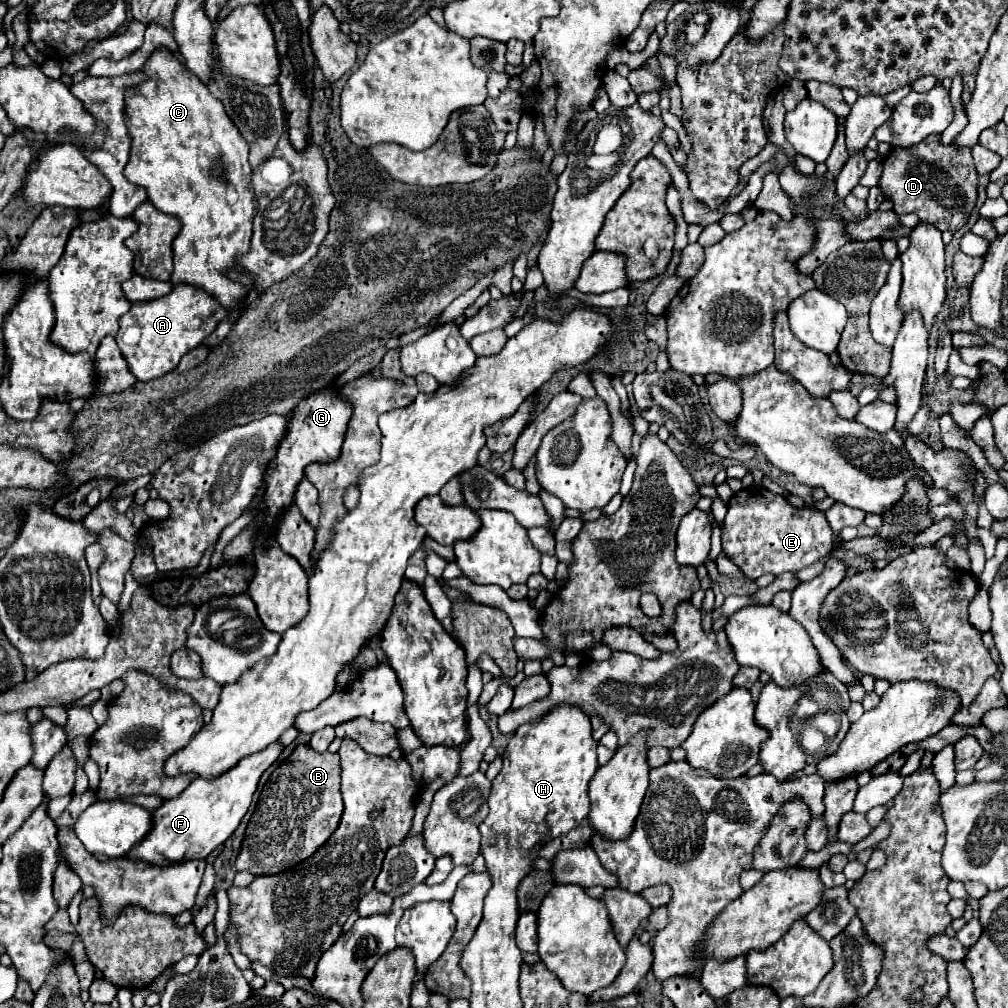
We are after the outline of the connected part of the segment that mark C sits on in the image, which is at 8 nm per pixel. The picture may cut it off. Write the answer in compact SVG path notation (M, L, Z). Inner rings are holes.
M158 47L148 59L146 63L142 65L140 73L146 75L146 81L138 85L138 89L128 89L126 93L126 121L128 121L128 133L130 133L130 141L132 141L132 147L130 147L130 161L126 163L124 167L124 177L130 181L130 183L136 183L140 187L146 189L148 193L148 201L158 209L158 211L164 211L164 213L170 213L170 215L176 215L180 221L182 221L182 231L178 233L178 237L174 239L174 271L172 271L172 283L188 283L188 285L196 285L198 289L204 289L206 293L214 295L224 307L230 309L230 317L226 321L222 321L218 325L218 329L204 341L206 345L214 347L218 345L218 341L222 337L226 337L226 333L234 327L236 323L236 317L240 315L240 311L244 309L244 287L240 283L234 283L226 277L226 269L236 269L240 267L236 263L236 253L240 251L246 251L250 247L250 237L252 237L252 217L256 213L256 199L254 199L254 193L252 193L252 185L250 185L250 175L252 175L252 167L248 163L248 143L244 141L244 137L240 137L240 131L236 129L236 125L230 121L230 117L224 113L224 107L220 105L220 101L216 101L216 97L212 97L212 93L208 91L208 87L194 75L190 73L168 49L164 47ZM216 163L220 165L220 171L214 173L214 167Z

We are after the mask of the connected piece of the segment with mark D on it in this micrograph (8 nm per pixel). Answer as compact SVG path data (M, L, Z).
M928 137L908 149L894 147L884 159L884 173L878 187L894 201L896 213L916 213L920 221L936 225L940 231L958 231L966 225L978 199L978 173L968 149L942 145L940 137Z

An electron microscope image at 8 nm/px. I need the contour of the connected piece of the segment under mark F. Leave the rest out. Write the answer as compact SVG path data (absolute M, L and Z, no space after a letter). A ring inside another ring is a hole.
M274 741L266 749L240 759L236 767L228 769L228 773L222 773L220 777L214 777L212 781L204 781L202 777L194 779L190 787L182 791L180 797L164 801L164 805L154 811L152 831L126 857L134 861L146 861L152 865L206 859L218 845L226 843L226 839L236 831L252 803L252 795L262 773L280 757L282 751L284 745L280 741Z

